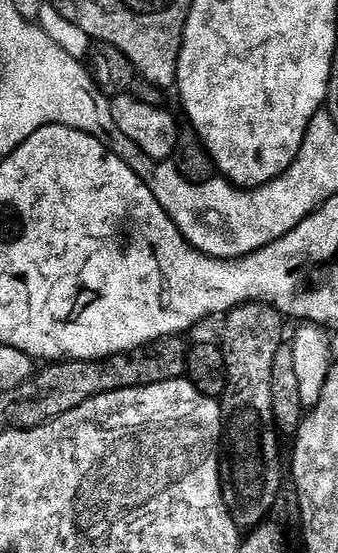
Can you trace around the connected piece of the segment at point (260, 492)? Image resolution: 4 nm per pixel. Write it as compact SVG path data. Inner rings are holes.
M245 303L224 316L219 346L225 362L225 392L219 396L221 404L221 441L219 444L219 470L221 472L221 496L230 521L238 532L248 533L262 526L281 491L281 451L277 448L279 432L273 422L271 405L271 365L275 365L275 353L283 346L281 330L286 320L266 303Z

